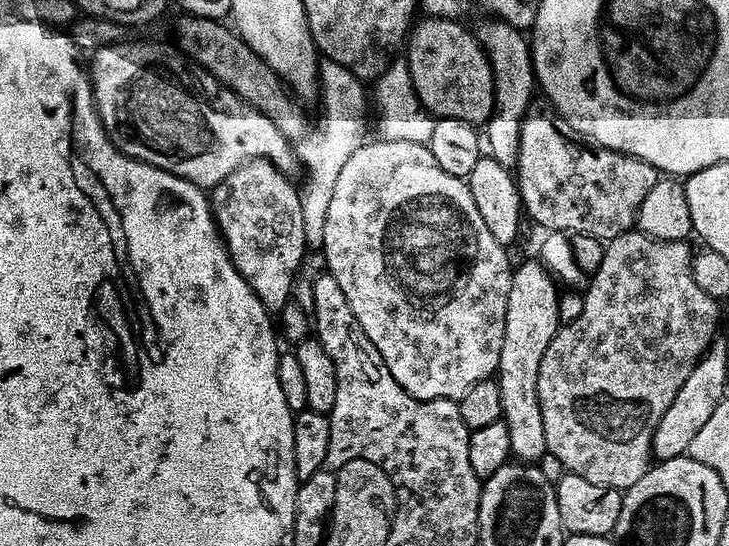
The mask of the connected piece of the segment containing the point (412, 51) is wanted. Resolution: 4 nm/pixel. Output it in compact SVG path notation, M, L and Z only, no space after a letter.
M424 18L411 29L406 40L406 61L413 90L433 117L484 126L496 106L492 67L475 35L456 23L460 22L452 18Z

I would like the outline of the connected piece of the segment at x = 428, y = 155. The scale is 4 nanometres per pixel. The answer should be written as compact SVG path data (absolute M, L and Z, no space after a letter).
M381 138L365 142L361 148L354 150L350 158L338 170L328 194L328 202L324 205L324 260L328 263L327 275L332 276L342 286L342 294L346 294L346 302L350 302L350 310L362 326L366 338L374 342L382 362L394 374L394 382L402 386L414 398L419 400L455 400L459 401L470 386L477 380L487 380L497 371L500 365L500 342L504 339L504 318L508 309L508 290L512 285L513 265L508 265L508 251L505 245L490 234L486 222L482 222L482 214L474 206L474 198L470 194L467 183L454 174L446 174L442 166L434 162L434 154L427 143L419 144L410 141L386 141Z

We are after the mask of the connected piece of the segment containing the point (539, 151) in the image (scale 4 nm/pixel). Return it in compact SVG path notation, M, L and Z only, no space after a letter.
M551 111L534 112L525 115L520 124L520 148L516 151L514 165L514 179L520 190L520 203L527 219L529 216L548 232L581 232L584 236L593 236L599 242L610 241L629 231L635 225L636 214L646 194L654 190L658 179L656 168L650 166L650 162L627 156L625 152L593 146L563 118L557 118Z

